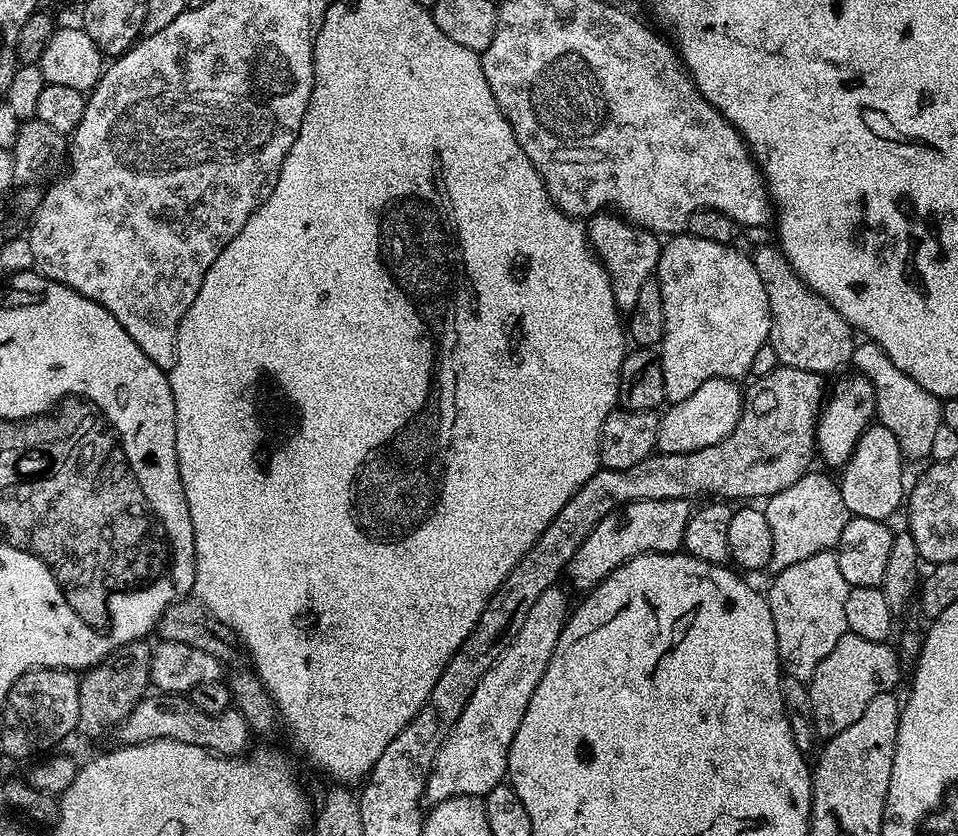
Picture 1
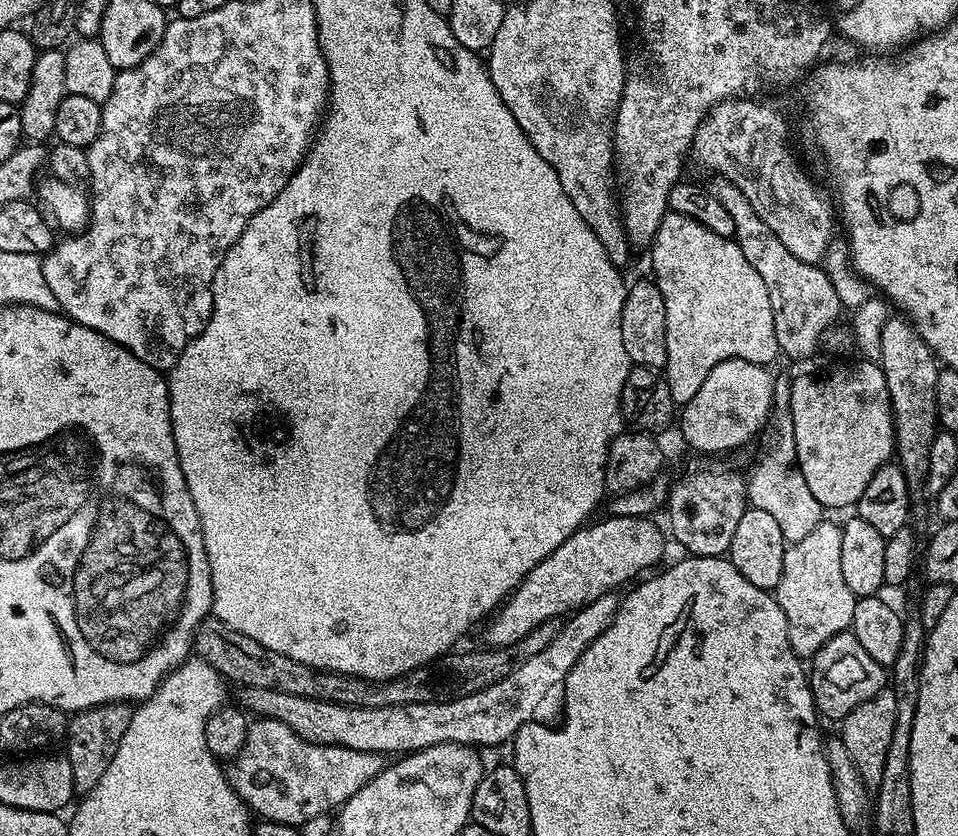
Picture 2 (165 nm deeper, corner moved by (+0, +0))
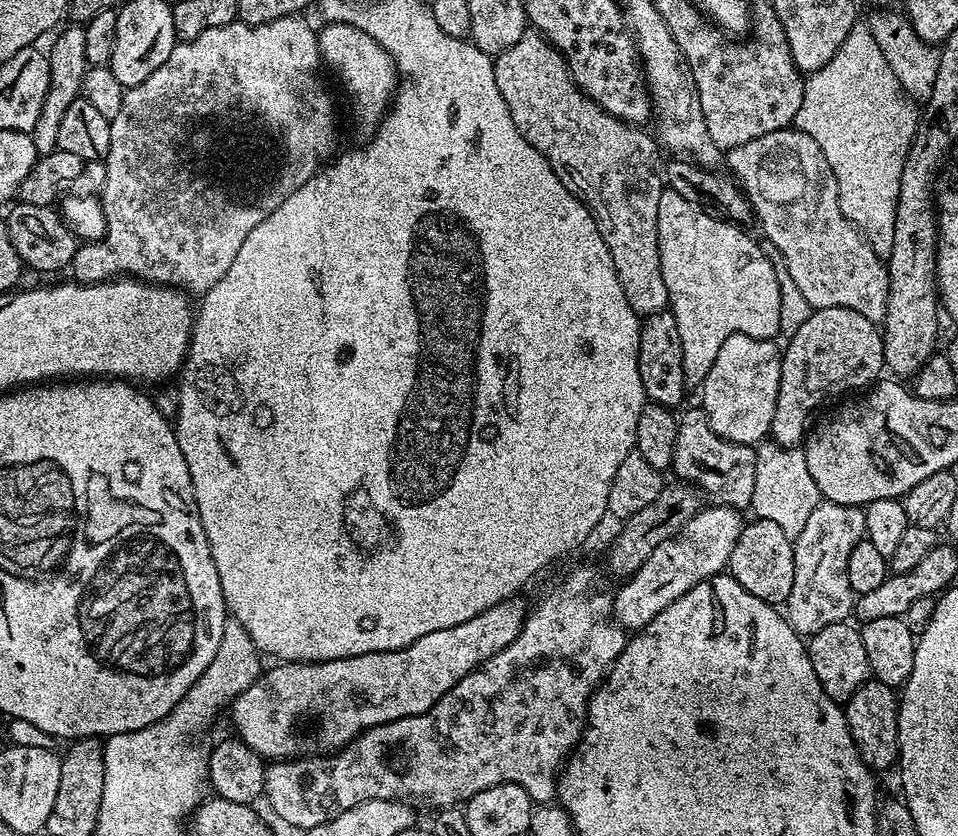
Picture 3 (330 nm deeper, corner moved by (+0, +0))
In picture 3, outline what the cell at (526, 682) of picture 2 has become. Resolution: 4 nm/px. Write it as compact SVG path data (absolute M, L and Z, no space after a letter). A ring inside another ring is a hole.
M701 507L674 538L657 546L639 570L621 583L624 585L612 597L613 620L625 630L645 628L651 620L658 618L658 614L662 614L662 610L666 610L666 606L670 606L670 602L682 598L686 590L698 586L698 582L721 575L728 567L734 542L738 542L742 527L740 516L741 513L734 508Z

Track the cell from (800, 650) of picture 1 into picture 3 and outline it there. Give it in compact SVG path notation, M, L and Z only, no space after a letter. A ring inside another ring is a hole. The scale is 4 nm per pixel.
M829 500L821 502L806 526L798 534L792 545L794 550L794 586L790 589L790 598L786 605L786 615L790 626L801 638L811 638L818 630L826 626L845 623L854 612L854 593L850 586L850 577L846 574L846 562L850 562L850 550L860 540L865 539L866 518L864 508L854 504L835 504Z

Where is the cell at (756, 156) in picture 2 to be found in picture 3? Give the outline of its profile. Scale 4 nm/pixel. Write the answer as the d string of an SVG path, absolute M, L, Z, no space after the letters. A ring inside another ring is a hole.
M793 126L774 130L770 134L762 134L762 138L744 140L742 146L727 149L726 164L727 167L732 167L733 173L731 172L731 175L738 181L744 195L752 204L752 211L758 221L758 228L760 224L765 238L780 251L781 258L788 263L788 276L792 279L793 286L800 291L801 298L809 304L807 307L815 310L842 306L850 310L858 310L858 314L862 314L862 318L870 318L877 322L883 321L886 314L886 302L888 301L888 265L882 257L874 254L874 250L868 245L862 233L842 214L842 206L838 202L838 182L834 178L834 170L830 170L830 162L826 162L826 154L822 154L822 146L818 146L818 142L814 142L814 138L810 138L810 134L806 134L802 129Z

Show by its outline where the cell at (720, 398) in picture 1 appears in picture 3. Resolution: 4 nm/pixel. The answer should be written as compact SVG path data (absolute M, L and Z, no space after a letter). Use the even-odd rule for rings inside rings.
M734 334L718 349L718 358L714 358L714 366L710 366L702 385L702 407L710 426L722 438L756 446L771 433L778 382L782 378L782 348L776 343L775 339Z

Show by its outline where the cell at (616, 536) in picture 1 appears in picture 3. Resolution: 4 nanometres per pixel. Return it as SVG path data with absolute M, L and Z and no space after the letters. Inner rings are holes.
M513 598L482 610L482 614L470 618L470 622L458 622L458 626L434 630L434 634L422 634L422 638L410 642L410 646L393 652L371 652L337 660L277 663L277 668L269 672L267 669L230 705L235 735L272 762L335 754L368 728L430 710L459 680L466 678L466 674L476 671L494 654L506 650L506 646L518 638L525 615L523 602L520 598Z

